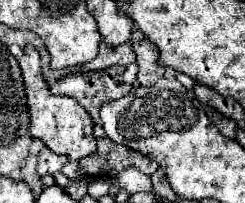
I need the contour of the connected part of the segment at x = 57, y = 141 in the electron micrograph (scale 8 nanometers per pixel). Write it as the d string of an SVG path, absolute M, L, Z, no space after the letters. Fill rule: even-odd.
M25 45L25 53L19 57L19 65L23 71L27 103L29 103L29 113L31 113L29 133L37 139L43 139L45 145L51 151L55 151L57 155L67 155L69 159L83 159L83 157L95 153L93 119L89 117L89 113L83 107L79 107L79 103L75 99L53 95L49 91L49 85L43 79L39 53L33 45Z

